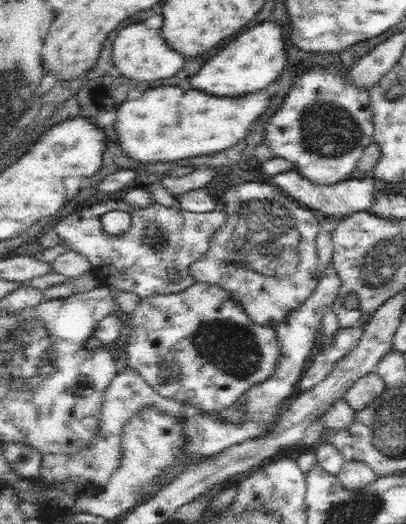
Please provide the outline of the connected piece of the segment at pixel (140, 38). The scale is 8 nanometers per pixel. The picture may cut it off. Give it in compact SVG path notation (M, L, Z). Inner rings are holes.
M134 23L126 27L118 41L116 41L116 63L122 69L126 77L140 79L140 81L156 81L156 79L168 79L178 75L186 67L186 57L178 51L174 51L168 41L164 39L162 31L152 31L146 23Z

